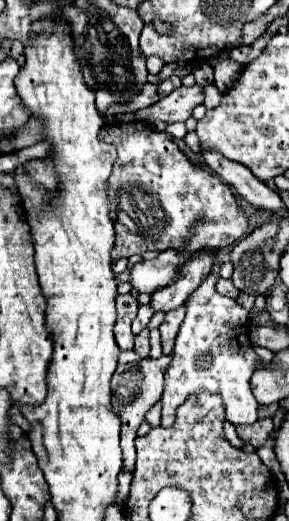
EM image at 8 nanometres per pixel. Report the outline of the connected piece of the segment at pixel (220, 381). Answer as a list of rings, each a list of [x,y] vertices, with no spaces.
[[[209,274],[205,282],[189,296],[187,314],[179,328],[173,360],[165,372],[165,390],[163,390],[163,410],[161,410],[161,426],[171,426],[175,422],[175,410],[185,402],[191,394],[209,392],[221,394],[225,404],[225,414],[231,424],[253,424],[257,420],[257,400],[249,388],[249,380],[253,374],[253,366],[259,360],[249,342],[247,314],[241,304],[233,298],[221,296],[215,290],[215,282],[219,274]]]

